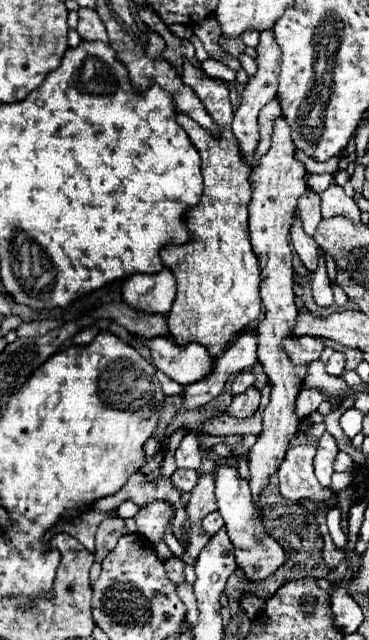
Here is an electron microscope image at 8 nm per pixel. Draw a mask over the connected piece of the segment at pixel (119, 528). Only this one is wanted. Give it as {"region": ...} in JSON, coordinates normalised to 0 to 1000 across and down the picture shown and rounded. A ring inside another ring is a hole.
{"region":[[[314,808],[312,811],[276,814],[257,834],[257,877],[276,877],[282,867],[293,861],[304,861],[304,855],[314,855],[314,848],[331,836],[369,831],[371,820],[360,809],[341,814]]]}

